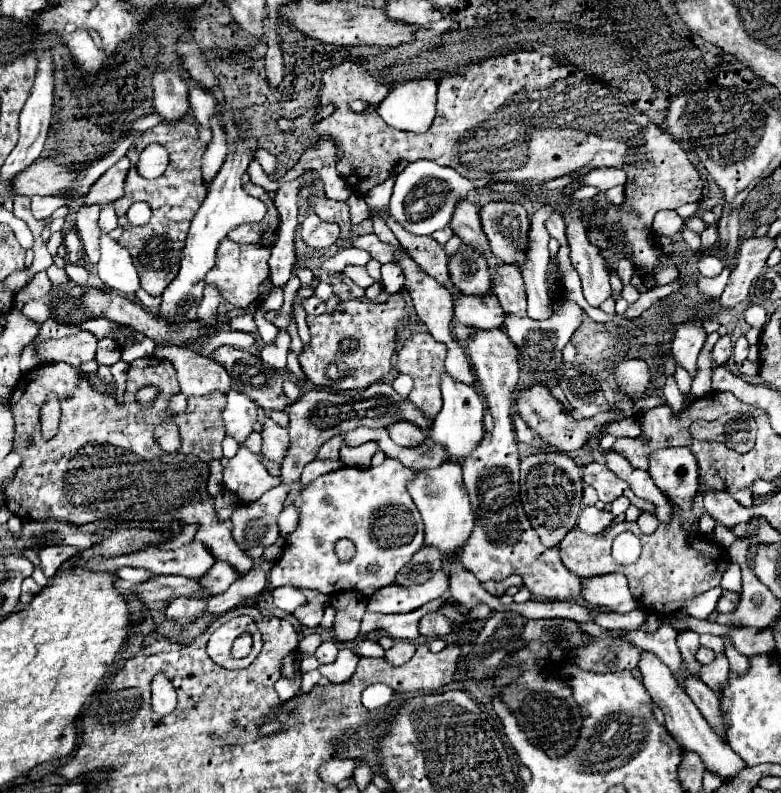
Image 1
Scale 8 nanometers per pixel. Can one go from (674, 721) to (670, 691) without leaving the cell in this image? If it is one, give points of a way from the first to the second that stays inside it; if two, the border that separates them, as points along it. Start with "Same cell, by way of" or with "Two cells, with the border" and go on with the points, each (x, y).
Same cell, by way of (676, 720), (666, 699)

